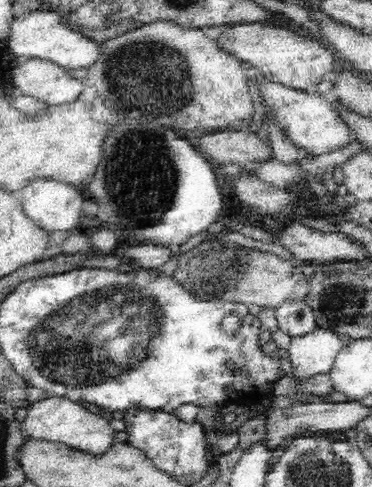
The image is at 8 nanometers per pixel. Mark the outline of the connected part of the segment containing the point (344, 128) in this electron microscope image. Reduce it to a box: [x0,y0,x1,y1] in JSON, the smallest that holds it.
[261,82,355,156]

